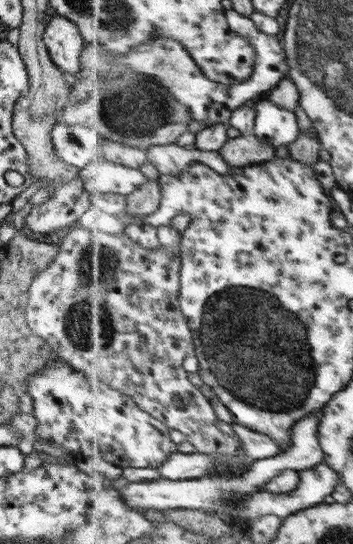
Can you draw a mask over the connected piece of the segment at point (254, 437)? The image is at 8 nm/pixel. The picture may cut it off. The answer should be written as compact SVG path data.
M235 422L231 426L235 428L235 433L241 437L243 447L245 447L245 454L250 461L272 458L285 451L285 447L281 450L281 443L277 443L267 433L250 429Z

